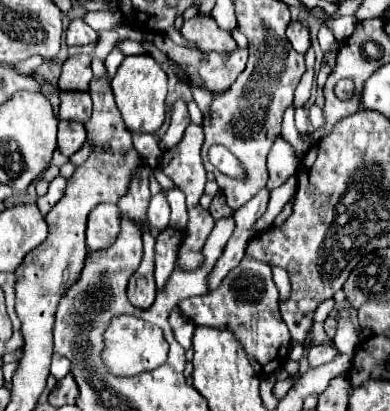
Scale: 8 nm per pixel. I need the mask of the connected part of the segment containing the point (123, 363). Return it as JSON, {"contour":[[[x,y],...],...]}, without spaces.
{"contour":[[[119,316],[113,318],[111,326],[105,332],[103,360],[115,376],[135,376],[139,372],[153,370],[155,366],[161,366],[167,360],[167,342],[157,326],[133,316]]]}

